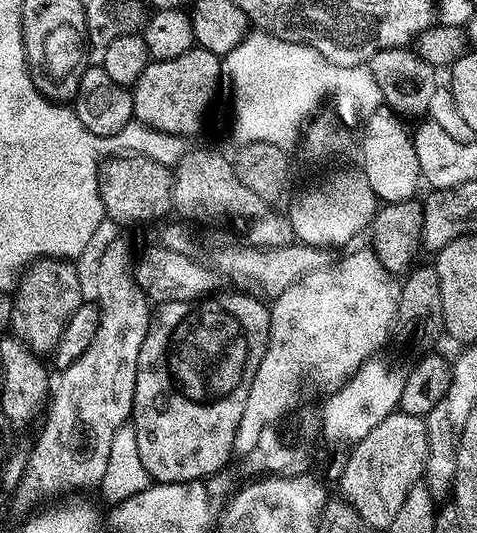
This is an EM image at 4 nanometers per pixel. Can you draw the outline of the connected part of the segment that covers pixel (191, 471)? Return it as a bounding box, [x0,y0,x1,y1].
[129,292,271,483]

